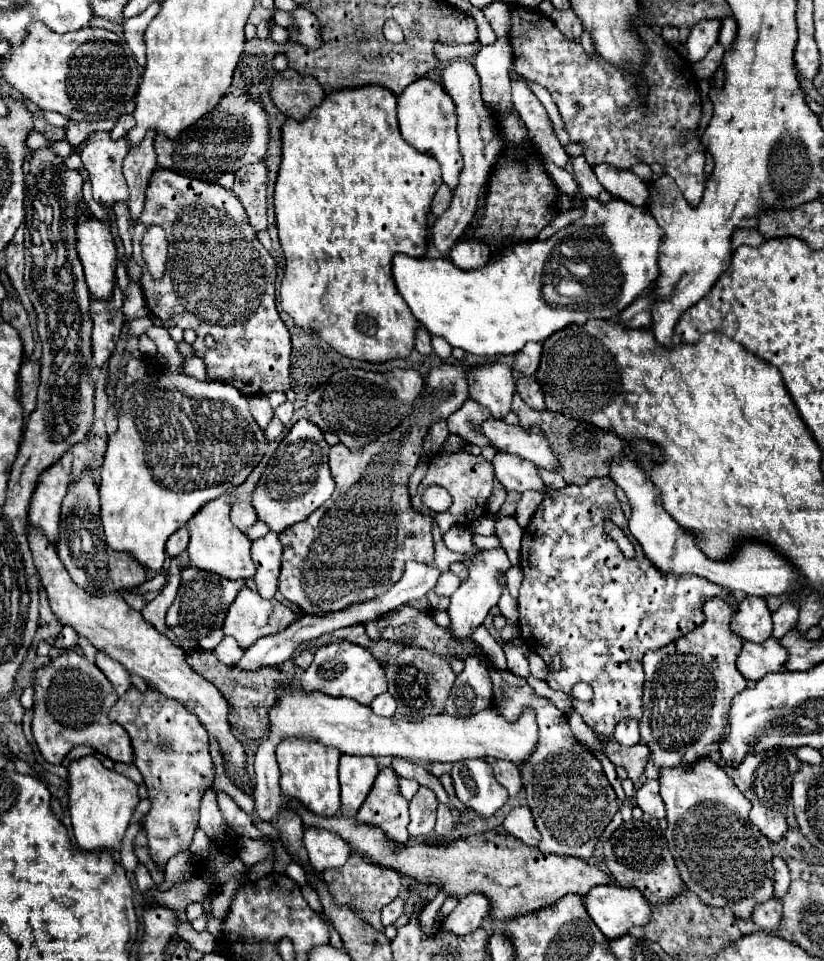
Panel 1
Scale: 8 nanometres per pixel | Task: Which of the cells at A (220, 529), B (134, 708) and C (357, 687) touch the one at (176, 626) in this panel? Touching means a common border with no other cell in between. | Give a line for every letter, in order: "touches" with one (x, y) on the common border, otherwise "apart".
A: touches (217, 574)
B: apart
C: apart

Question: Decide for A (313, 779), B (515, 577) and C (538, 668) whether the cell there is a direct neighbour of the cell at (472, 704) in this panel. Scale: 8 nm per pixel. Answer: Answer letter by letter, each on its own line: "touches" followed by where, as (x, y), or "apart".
A: apart
B: apart
C: apart

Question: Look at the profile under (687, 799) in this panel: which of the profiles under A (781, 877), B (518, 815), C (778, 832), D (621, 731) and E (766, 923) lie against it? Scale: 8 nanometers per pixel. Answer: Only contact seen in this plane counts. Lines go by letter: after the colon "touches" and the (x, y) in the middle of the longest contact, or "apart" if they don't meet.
A: touches (773, 876)
B: apart
C: touches (750, 806)
D: apart
E: touches (759, 903)

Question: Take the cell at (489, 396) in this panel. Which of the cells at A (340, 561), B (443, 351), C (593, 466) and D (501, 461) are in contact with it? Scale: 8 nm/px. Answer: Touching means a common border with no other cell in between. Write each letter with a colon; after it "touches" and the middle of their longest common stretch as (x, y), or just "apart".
A: touches (466, 383)
B: apart
C: touches (511, 400)
D: apart

